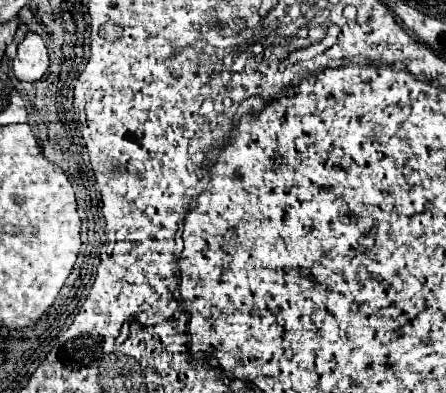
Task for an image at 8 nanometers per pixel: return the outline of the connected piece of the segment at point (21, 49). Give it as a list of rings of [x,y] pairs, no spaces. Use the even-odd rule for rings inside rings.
[[[27,31],[25,39],[17,45],[17,57],[13,59],[13,73],[15,73],[15,77],[19,81],[37,81],[47,71],[47,65],[49,65],[49,57],[47,57],[47,49],[45,49],[43,39],[35,31]]]

